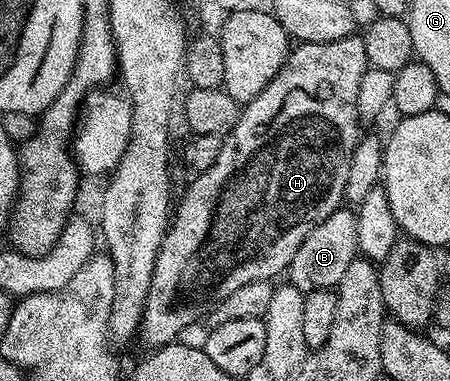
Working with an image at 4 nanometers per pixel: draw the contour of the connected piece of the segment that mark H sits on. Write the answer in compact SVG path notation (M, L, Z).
M352 35L345 39L337 39L333 43L302 43L296 44L288 52L287 62L277 71L277 75L266 85L263 90L242 106L237 123L231 128L230 133L222 138L223 146L221 155L217 155L217 163L209 167L209 171L198 174L195 182L183 193L183 198L178 198L173 209L173 220L168 224L167 234L157 255L157 263L153 267L153 275L149 283L149 295L145 299L143 308L143 324L139 327L138 340L151 345L152 350L160 349L162 345L170 345L176 340L178 333L183 333L194 321L202 322L212 309L217 307L228 295L237 291L237 287L245 287L245 283L254 281L271 281L278 273L286 274L291 267L293 255L297 255L297 247L305 243L309 231L321 224L329 214L335 212L344 204L345 183L349 179L349 163L353 159L353 151L361 136L361 118L356 107L357 91L361 87L361 79L369 68L365 53L365 43L362 36Z

